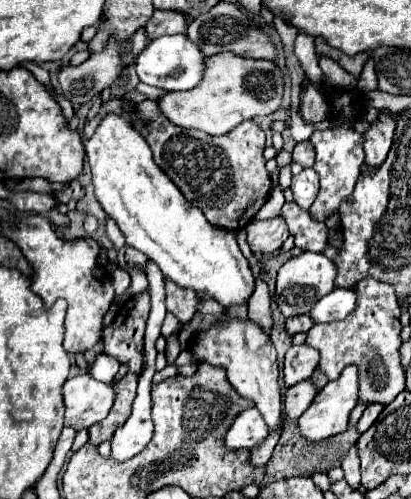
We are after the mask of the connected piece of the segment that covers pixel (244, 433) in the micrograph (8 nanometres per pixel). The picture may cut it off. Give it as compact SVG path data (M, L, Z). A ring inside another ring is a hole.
M246 409L242 411L228 433L224 435L224 445L228 451L238 451L238 449L252 449L254 445L262 443L266 439L268 425L264 423L262 415L258 409Z

